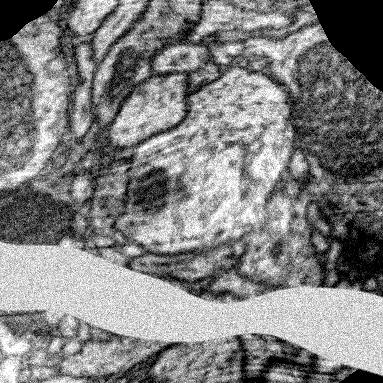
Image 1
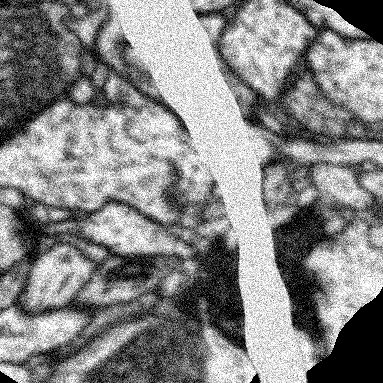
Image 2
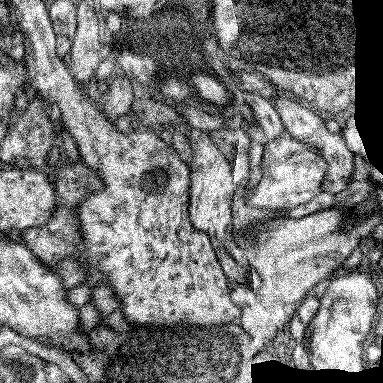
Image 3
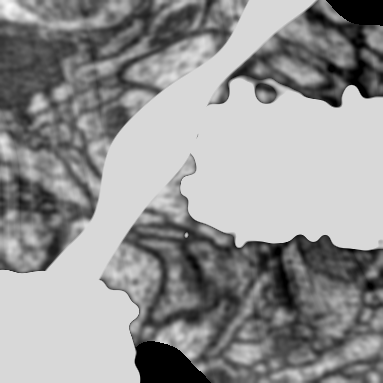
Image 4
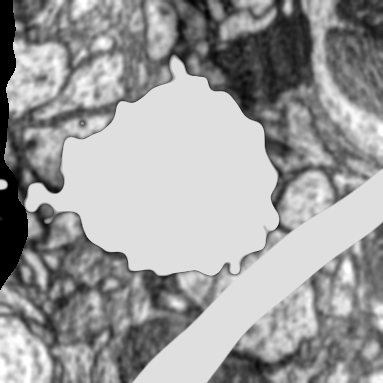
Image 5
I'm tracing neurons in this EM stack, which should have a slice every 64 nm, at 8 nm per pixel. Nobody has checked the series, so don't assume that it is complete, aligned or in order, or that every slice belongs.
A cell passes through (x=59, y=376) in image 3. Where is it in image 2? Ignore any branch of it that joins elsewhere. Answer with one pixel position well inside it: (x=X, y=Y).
(x=77, y=10)

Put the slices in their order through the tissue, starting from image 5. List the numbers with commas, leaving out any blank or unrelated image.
5, 1, 4, 2, 3

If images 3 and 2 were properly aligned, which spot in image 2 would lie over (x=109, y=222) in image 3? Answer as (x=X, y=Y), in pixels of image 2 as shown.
(x=142, y=111)

